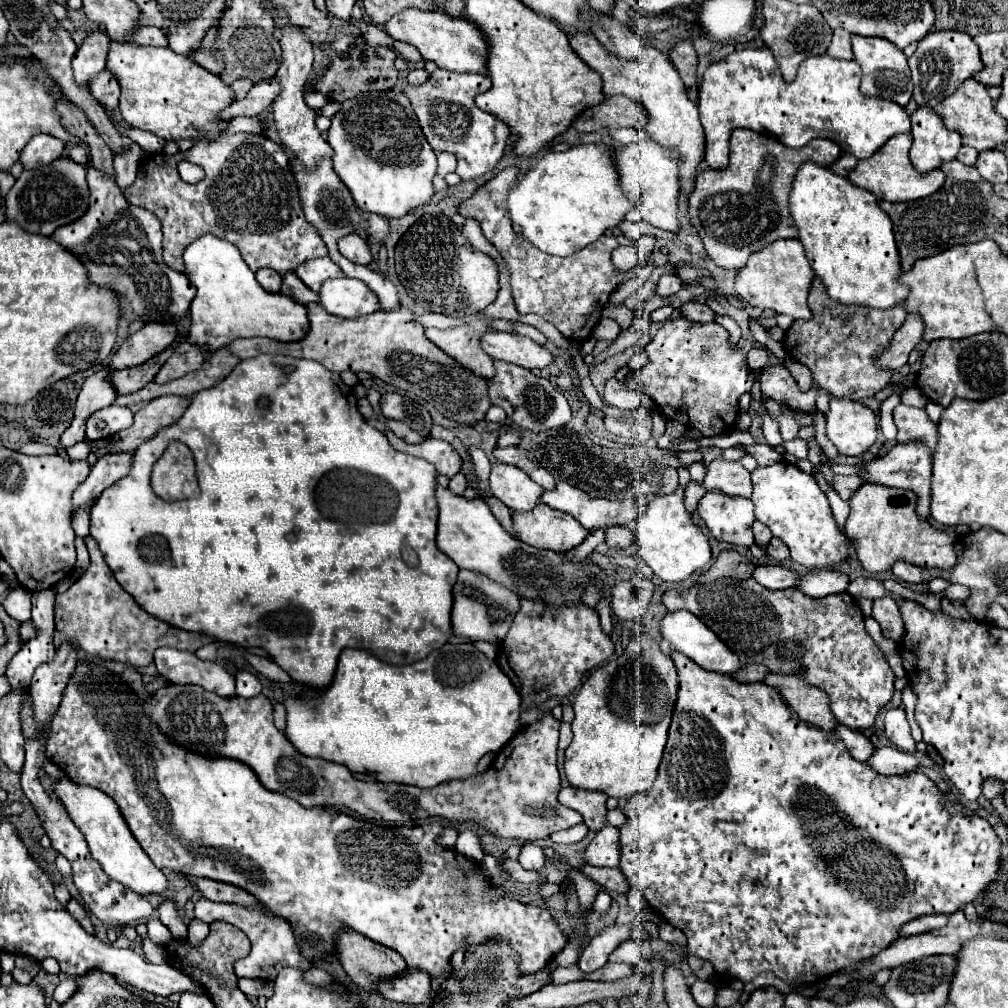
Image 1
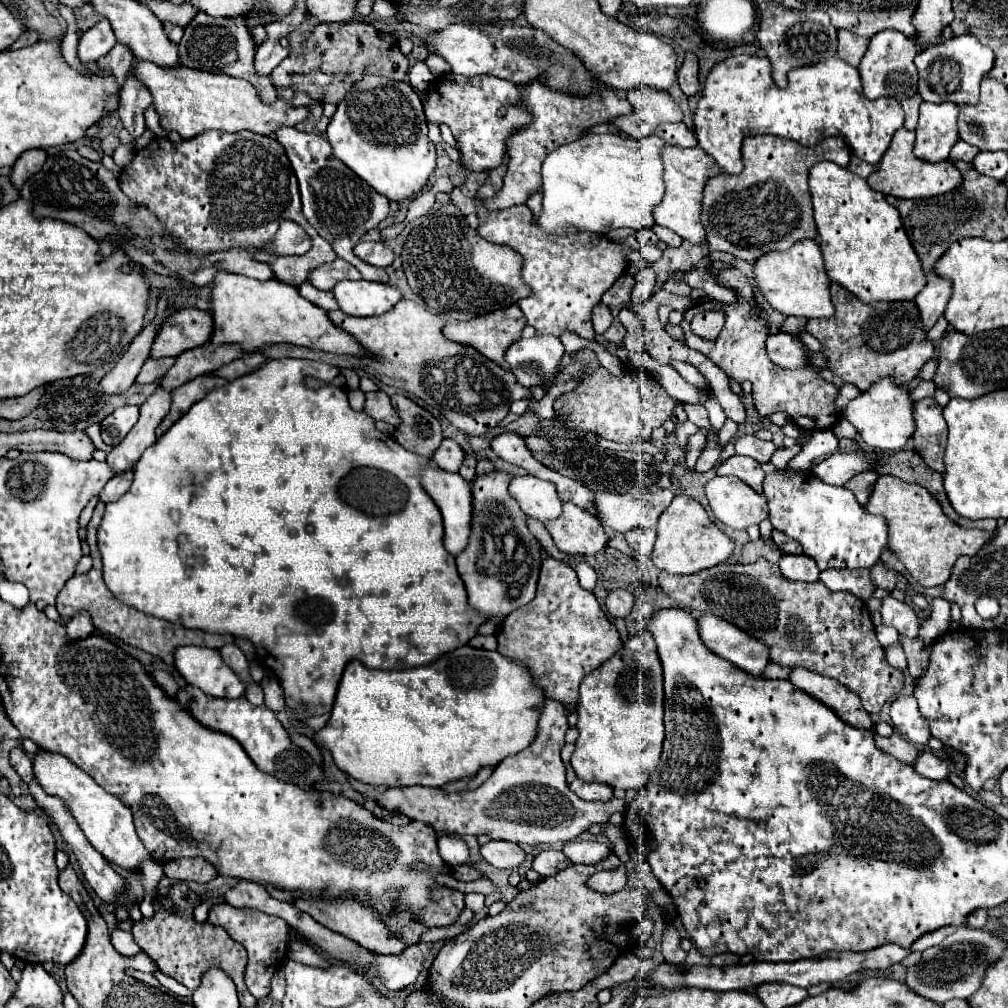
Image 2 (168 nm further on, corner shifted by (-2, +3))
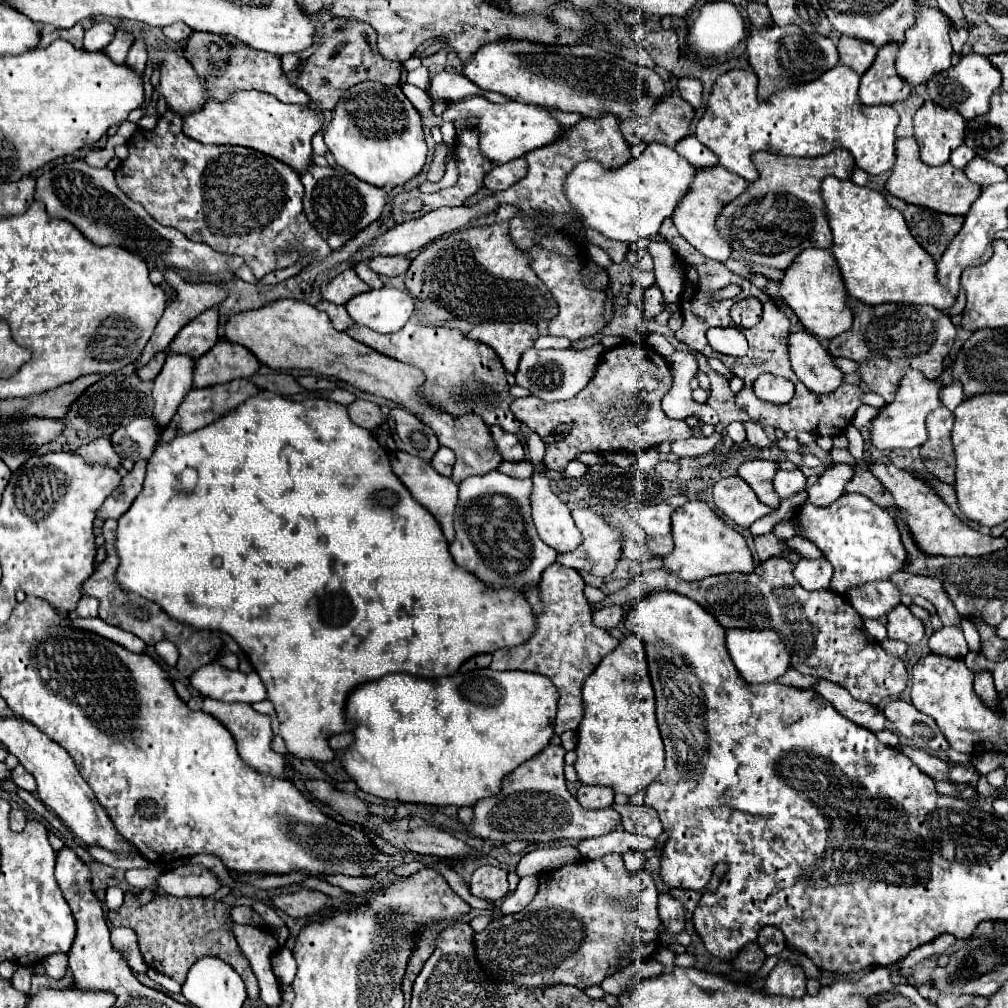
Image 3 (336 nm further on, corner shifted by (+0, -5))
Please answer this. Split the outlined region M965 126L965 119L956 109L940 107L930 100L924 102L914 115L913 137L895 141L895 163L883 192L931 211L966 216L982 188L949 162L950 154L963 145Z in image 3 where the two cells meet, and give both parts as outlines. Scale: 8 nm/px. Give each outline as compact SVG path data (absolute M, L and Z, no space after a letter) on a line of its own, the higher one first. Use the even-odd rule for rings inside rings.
M930 100L924 102L916 111L913 120L913 137L918 144L921 161L930 166L949 163L950 154L963 145L965 126L965 119L956 109L940 107Z
M914 137L897 138L895 141L895 163L883 192L902 199L905 203L927 207L931 211L966 216L981 190L980 185L968 179L963 169L952 166L950 162L939 166L925 165L920 159L918 144Z

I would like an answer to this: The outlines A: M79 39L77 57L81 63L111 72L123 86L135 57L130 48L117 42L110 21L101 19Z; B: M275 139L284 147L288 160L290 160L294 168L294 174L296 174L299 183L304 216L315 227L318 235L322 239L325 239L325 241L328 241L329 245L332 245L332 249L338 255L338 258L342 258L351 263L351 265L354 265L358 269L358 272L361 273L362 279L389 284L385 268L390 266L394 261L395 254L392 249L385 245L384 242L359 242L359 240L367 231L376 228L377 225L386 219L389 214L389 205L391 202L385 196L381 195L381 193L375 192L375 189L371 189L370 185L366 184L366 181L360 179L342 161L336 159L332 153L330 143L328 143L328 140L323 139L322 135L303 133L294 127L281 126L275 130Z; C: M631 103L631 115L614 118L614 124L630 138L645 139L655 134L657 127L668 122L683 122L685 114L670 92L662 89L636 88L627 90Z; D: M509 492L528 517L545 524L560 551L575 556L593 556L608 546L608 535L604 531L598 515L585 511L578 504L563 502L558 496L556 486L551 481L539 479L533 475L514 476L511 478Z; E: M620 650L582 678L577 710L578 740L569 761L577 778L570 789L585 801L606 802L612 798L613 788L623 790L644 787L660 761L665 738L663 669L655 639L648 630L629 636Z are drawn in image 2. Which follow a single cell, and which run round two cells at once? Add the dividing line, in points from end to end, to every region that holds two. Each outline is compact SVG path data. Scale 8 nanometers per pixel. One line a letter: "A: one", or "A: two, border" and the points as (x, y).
A: two, border (116, 41), (112, 48), (94, 62), (95, 64)
B: two, border (359, 242), (352, 249), (353, 252), (373, 266), (384, 268)
C: one
D: two, border (563, 502), (559, 515), (545, 524)
E: two, border (577, 778), (579, 777), (587, 782), (605, 782), (612, 788)

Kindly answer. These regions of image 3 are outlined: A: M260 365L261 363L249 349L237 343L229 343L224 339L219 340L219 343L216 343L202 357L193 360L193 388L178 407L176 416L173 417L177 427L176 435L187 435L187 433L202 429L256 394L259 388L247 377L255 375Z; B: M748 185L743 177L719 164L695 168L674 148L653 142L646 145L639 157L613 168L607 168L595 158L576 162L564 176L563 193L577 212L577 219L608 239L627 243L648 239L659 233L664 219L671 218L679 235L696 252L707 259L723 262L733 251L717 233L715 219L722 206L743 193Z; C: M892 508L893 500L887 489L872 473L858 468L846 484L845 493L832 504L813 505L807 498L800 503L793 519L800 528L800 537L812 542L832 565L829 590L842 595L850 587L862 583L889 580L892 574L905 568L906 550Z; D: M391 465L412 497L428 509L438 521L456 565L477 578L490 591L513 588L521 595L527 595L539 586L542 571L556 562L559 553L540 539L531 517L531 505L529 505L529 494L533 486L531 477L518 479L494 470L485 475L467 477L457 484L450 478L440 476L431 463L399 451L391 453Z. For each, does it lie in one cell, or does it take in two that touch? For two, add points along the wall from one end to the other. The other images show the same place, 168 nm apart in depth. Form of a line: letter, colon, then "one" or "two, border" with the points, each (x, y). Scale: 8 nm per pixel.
A: two, border (246, 378), (233, 378), (227, 382), (193, 388)
B: two, border (695, 168), (694, 175), (685, 192), (671, 212), (671, 217)
C: two, border (845, 492), (861, 494), (871, 502), (891, 511)
D: two, border (458, 484), (453, 521), (454, 537), (449, 544)

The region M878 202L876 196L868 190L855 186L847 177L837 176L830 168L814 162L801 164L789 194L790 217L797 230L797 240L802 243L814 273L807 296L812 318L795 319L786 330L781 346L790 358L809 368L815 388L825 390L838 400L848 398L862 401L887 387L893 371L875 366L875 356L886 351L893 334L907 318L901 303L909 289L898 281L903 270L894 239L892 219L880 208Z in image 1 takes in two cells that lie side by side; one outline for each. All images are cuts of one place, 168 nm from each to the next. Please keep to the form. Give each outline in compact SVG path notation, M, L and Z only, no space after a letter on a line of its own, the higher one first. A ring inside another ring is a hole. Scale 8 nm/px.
M804 162L798 168L789 194L790 217L797 230L797 240L802 243L805 256L814 277L822 281L827 296L839 304L888 309L901 305L909 289L898 281L903 272L893 234L892 219L878 204L879 200L868 190L863 190L837 176L826 166Z
M813 278L807 303L812 311L809 320L795 319L786 330L781 346L790 358L800 362L812 372L815 388L822 389L833 398L862 401L886 388L893 371L875 366L875 356L886 351L893 334L907 318L901 305L888 309L845 305L831 300L819 278Z

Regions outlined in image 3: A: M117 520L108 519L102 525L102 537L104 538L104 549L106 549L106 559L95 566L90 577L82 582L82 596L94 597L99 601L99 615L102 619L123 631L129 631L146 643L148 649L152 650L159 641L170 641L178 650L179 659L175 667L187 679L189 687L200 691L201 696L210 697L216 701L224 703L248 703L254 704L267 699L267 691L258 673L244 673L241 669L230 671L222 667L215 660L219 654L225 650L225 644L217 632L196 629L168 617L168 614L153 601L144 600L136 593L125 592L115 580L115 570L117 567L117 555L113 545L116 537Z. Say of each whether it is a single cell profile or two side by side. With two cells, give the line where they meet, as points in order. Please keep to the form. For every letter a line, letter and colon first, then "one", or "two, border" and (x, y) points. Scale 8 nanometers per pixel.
A: two, border (215, 661), (201, 664), (187, 679)

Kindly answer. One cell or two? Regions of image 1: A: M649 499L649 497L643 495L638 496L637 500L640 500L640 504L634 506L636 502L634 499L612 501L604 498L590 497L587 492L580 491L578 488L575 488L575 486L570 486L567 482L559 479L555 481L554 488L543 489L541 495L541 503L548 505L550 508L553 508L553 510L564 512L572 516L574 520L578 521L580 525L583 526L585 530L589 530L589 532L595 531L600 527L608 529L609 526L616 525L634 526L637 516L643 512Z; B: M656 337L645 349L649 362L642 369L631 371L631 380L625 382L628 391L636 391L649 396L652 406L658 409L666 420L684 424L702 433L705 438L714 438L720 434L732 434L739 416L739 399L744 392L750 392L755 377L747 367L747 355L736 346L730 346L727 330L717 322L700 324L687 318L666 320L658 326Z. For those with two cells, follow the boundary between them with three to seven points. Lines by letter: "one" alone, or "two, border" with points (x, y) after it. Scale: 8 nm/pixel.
A: one
B: one

